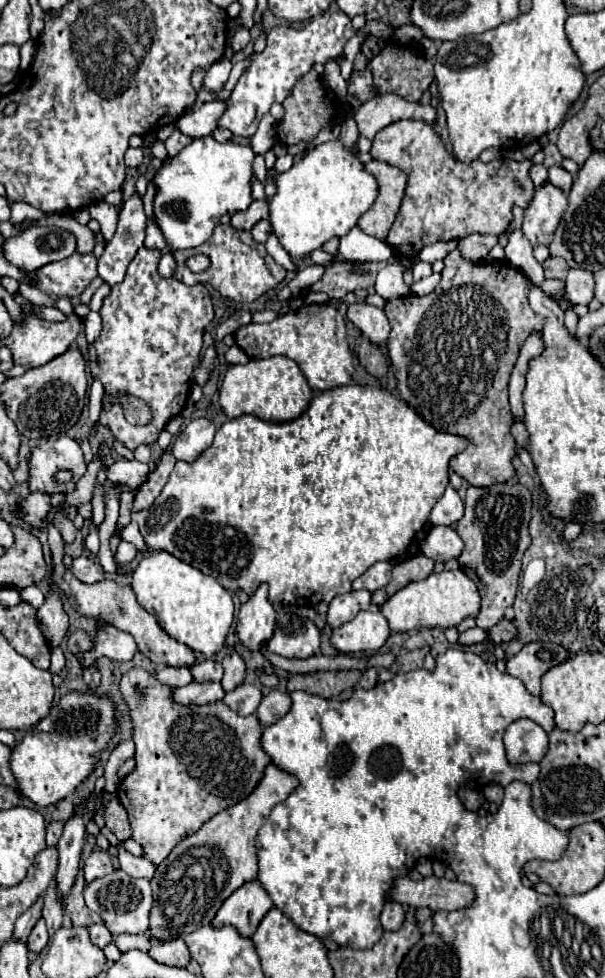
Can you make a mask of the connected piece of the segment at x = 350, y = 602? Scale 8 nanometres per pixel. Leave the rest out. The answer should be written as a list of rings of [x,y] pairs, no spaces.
[[[367,589],[361,591],[349,591],[345,595],[337,595],[329,603],[327,611],[327,623],[331,627],[341,627],[343,623],[351,621],[359,611],[371,609],[371,593]]]

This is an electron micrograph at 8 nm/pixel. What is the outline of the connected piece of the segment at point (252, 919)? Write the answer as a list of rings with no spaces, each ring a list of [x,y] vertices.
[[[249,881],[249,885],[241,885],[241,889],[237,889],[237,893],[233,893],[225,905],[221,905],[211,925],[215,929],[231,925],[241,937],[251,937],[271,907],[273,901],[269,901],[269,895],[265,889],[261,889],[261,883]]]

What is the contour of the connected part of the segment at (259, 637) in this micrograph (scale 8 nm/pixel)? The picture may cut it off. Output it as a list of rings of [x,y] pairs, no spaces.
[[[259,585],[259,589],[249,597],[247,603],[241,605],[237,615],[237,637],[239,641],[251,649],[259,651],[271,637],[275,627],[277,611],[267,599],[267,585]]]

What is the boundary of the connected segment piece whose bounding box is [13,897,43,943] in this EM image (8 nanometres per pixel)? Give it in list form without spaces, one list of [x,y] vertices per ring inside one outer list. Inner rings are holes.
[[[43,897],[17,919],[17,923],[15,923],[15,933],[13,933],[13,935],[17,937],[17,941],[21,941],[21,943],[27,941],[33,925],[35,925],[37,919],[41,917],[41,907],[43,907]]]

